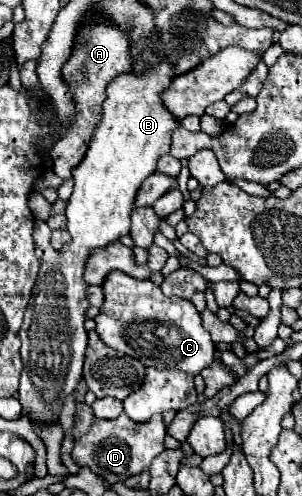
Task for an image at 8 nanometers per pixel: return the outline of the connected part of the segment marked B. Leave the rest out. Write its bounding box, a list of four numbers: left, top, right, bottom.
[18,61,178,425]

